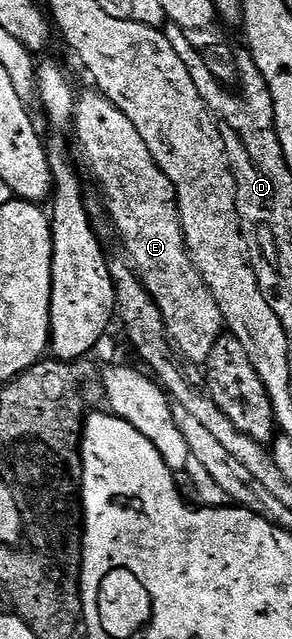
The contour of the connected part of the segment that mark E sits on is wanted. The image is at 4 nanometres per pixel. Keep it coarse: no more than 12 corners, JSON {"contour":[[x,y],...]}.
{"contour":[[100,91],[72,128],[172,346],[207,363],[224,317],[169,177]]}

